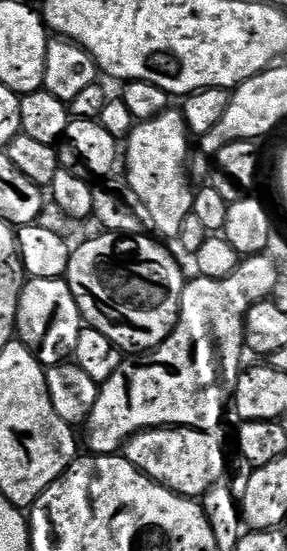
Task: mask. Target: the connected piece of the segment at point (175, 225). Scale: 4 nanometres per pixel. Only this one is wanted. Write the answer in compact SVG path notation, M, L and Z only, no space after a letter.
M176 107L168 108L162 115L158 115L154 119L146 119L133 124L126 136L126 143L128 143L128 149L126 145L126 161L128 157L126 184L129 189L134 191L134 195L138 195L138 199L142 199L146 211L150 211L152 229L155 232L160 232L161 238L179 238L186 217L192 215L195 192L193 187L188 186L188 152L194 149L194 145L193 142L191 145L188 140L190 140L188 120L184 118L183 112Z

